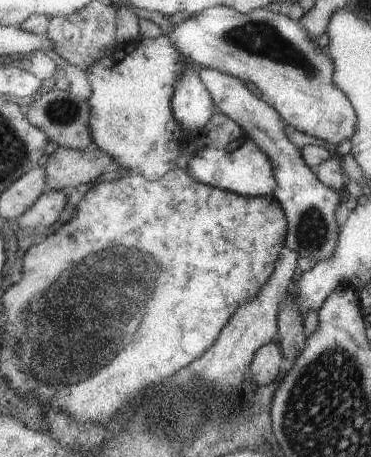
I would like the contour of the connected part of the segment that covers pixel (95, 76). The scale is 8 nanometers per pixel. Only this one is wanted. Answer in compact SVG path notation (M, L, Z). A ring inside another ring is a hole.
M170 36L158 38L138 38L134 42L117 47L110 56L91 65L86 75L91 83L89 125L94 142L106 152L119 167L131 173L140 173L150 180L164 177L176 169L176 159L180 157L180 127L173 110L173 97L179 74L183 71L184 57L175 48Z

